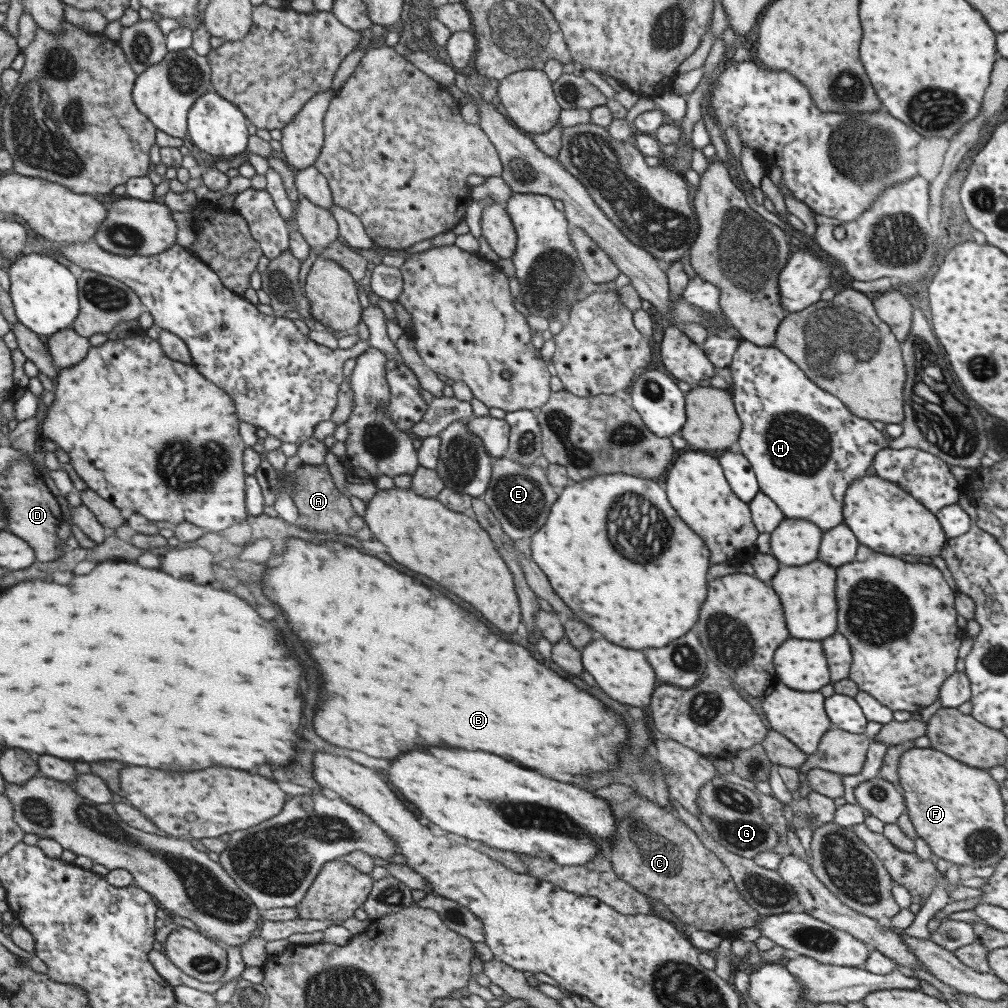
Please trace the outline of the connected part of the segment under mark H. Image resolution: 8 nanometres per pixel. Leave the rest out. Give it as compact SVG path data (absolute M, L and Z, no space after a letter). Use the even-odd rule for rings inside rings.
M740 338L739 344L737 344L737 348L735 348L735 352L732 354L731 362L727 367L731 376L731 385L729 387L732 389L732 392L730 395L735 412L742 424L736 440L737 446L739 446L739 452L749 461L758 484L758 489L777 505L784 519L793 518L809 521L811 524L815 524L815 527L821 530L822 533L842 524L843 495L846 488L856 478L866 475L865 472L867 472L867 467L872 463L874 454L890 446L890 438L883 431L875 429L870 421L851 414L836 396L821 390L816 384L813 384L813 381L810 381L793 361L789 360L784 353L777 350L774 346L757 346Z

